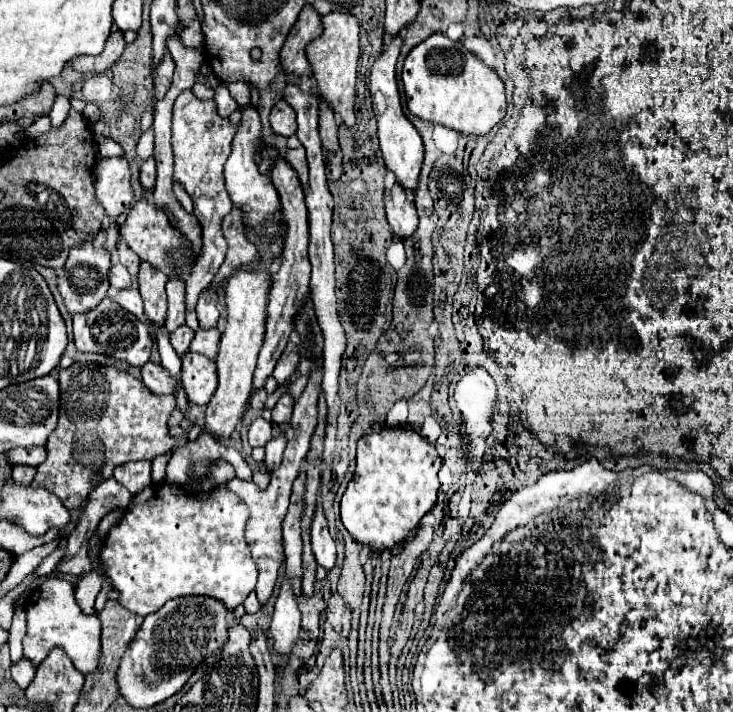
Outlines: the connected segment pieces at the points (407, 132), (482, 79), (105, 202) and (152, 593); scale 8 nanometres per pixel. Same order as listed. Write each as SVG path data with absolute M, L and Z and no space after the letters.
M400 35L392 37L384 45L380 57L376 59L376 63L372 67L370 93L372 93L374 113L376 113L376 121L378 121L378 137L380 137L380 151L384 157L384 165L388 171L392 171L396 175L396 181L404 189L416 191L418 175L420 175L422 161L424 161L424 145L422 145L422 137L416 131L416 127L406 119L406 115L402 111L402 103L400 103L400 91L398 91L398 83L396 83L396 61L400 55L400 47L402 47Z
M434 33L416 45L404 63L402 81L408 111L424 121L444 125L462 135L486 135L506 113L506 89L496 71L488 69L462 43Z
M126 157L102 159L94 165L94 189L96 197L110 217L124 213L134 201L134 189L130 185L130 167Z
M168 481L152 483L150 489L146 487L134 495L134 501L126 507L122 521L118 521L118 525L110 529L110 535L106 535L98 559L110 585L120 593L120 605L130 609L134 615L146 617L158 611L166 601L186 595L214 597L222 601L228 611L234 611L254 591L258 577L258 567L244 537L248 519L250 511L244 501L240 501L240 497L226 485L218 485L208 493L208 497L198 497L182 485L178 487Z

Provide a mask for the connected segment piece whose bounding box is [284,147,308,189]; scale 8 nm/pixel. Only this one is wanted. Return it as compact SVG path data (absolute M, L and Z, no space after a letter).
M302 147L298 149L288 149L284 153L284 159L288 161L288 165L298 173L298 179L302 183L302 187L308 187L308 169L306 169L306 151Z

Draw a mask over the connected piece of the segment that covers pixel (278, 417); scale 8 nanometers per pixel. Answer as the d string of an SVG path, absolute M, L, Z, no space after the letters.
M284 393L280 397L280 401L276 403L276 407L272 409L272 421L274 423L286 423L292 417L292 407L294 407L292 397L288 393Z

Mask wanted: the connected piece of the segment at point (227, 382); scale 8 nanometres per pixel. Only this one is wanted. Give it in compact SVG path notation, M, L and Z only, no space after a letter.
M236 271L224 285L226 295L226 329L220 339L220 351L216 355L218 367L218 389L206 409L206 431L230 437L234 427L240 423L248 397L252 393L252 373L256 367L258 351L264 341L266 305L268 305L270 275L266 271Z

